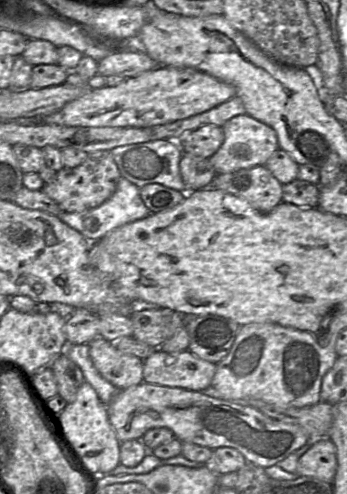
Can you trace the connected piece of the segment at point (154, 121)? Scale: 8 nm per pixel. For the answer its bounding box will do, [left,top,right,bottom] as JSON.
[42,66,236,127]

